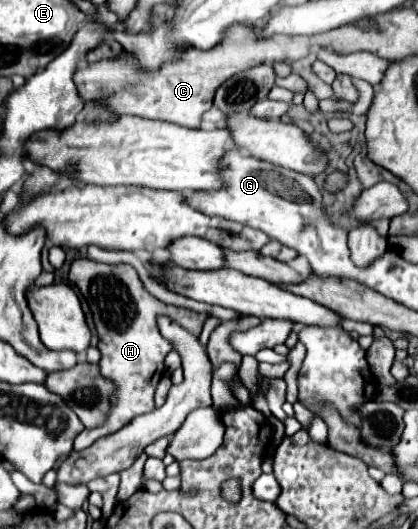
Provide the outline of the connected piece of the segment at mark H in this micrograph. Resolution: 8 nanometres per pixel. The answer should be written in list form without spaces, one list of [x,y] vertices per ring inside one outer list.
[[[85,257],[75,259],[69,271],[69,281],[79,287],[79,291],[83,293],[83,297],[87,299],[91,307],[93,321],[99,333],[99,351],[101,351],[99,369],[101,369],[101,375],[115,385],[109,397],[111,407],[105,415],[103,425],[85,429],[75,437],[73,451],[83,451],[91,443],[95,443],[99,437],[115,433],[117,429],[127,425],[133,417],[155,409],[153,393],[159,379],[165,373],[163,359],[173,349],[173,345],[169,345],[169,341],[165,341],[165,337],[161,337],[157,329],[157,323],[155,323],[157,313],[169,313],[169,317],[173,317],[175,321],[181,321],[181,325],[185,325],[187,329],[193,329],[193,333],[197,335],[201,333],[201,327],[207,315],[161,303],[145,289],[137,271],[125,263],[107,265],[107,263],[99,263]]]

